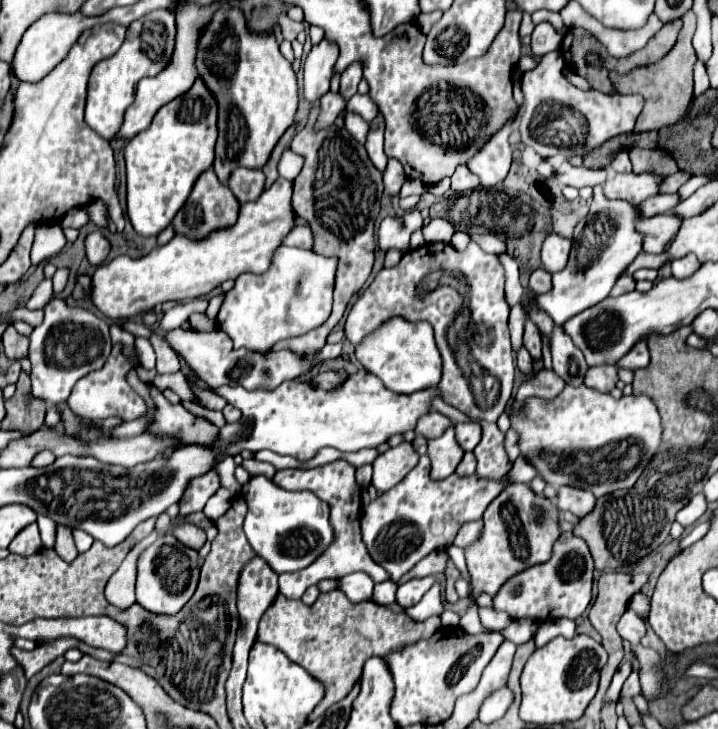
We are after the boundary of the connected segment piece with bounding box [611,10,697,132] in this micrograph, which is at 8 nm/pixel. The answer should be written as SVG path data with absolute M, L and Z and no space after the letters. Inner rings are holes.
M689 10L683 15L683 28L679 32L677 44L665 58L661 58L659 62L647 68L637 68L627 76L619 76L617 72L611 72L611 80L619 94L641 94L645 98L645 106L637 120L635 132L661 130L665 126L679 124L687 116L689 104L693 100L693 64L697 62L695 50L691 50L691 40L693 40L695 29L696 16L692 10Z

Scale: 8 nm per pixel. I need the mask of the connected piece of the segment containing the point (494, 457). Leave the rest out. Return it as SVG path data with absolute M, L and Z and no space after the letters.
M477 420L481 426L483 426L483 436L481 436L481 442L475 446L475 456L477 456L477 476L481 478L505 478L509 474L509 470L513 468L513 462L509 460L507 452L505 452L505 446L503 446L503 440L505 440L505 434L497 428L497 424L489 424L489 422L481 422Z

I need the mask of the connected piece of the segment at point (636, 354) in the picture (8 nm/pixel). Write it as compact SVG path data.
M645 340L637 342L637 346L631 350L631 354L623 356L619 362L617 362L617 368L625 368L625 370L639 370L639 368L645 368L649 364L649 350L647 350L647 344Z

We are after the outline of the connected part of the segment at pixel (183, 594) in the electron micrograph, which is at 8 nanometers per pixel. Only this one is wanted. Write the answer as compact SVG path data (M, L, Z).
M175 536L157 538L139 558L137 564L137 602L153 614L177 614L195 594L199 582L199 556L183 546Z

